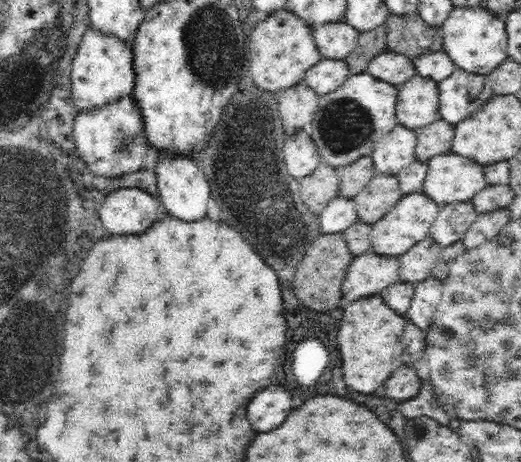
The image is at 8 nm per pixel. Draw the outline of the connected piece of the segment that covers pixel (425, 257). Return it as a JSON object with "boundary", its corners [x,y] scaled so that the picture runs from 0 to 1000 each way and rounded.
{"boundary":[[[821,506],[810,522],[797,526],[779,548],[766,554],[768,608],[800,615],[825,600],[829,582],[845,563],[850,539]]]}

